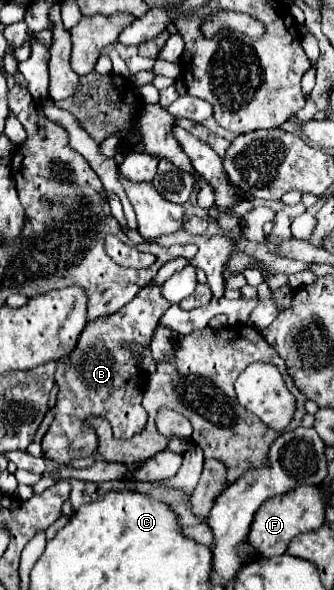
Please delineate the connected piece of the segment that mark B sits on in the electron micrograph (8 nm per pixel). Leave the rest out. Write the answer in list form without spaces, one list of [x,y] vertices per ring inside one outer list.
[[[148,282],[136,298],[118,312],[88,322],[76,348],[68,356],[56,360],[56,414],[46,436],[42,438],[42,448],[48,458],[68,464],[74,458],[94,454],[94,434],[84,428],[84,420],[88,416],[104,416],[110,420],[118,438],[132,438],[144,430],[146,410],[142,408],[142,398],[148,374],[138,366],[136,354],[126,344],[134,342],[138,346],[148,346],[152,330],[168,306],[170,302],[162,296],[162,286]]]

